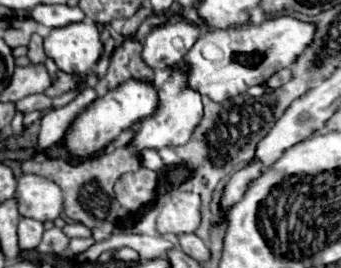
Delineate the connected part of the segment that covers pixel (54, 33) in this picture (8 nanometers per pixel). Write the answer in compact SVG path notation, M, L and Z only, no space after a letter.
M75 22L63 28L53 28L45 40L45 52L55 60L57 68L69 74L91 72L105 46L95 22Z

